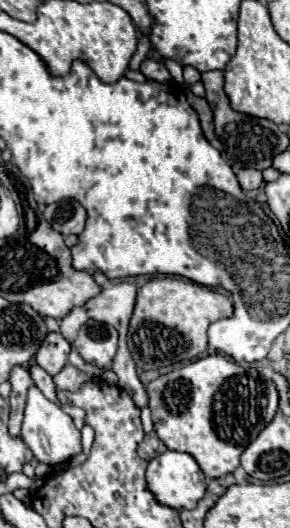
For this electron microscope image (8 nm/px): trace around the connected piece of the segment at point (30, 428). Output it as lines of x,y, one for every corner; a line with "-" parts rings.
38,388
28,390
28,402
26,402
24,422
22,422
22,438
28,444
28,448
34,452
38,462
48,466
68,462
70,458
82,452
80,430
74,426
72,418
58,404
50,402

